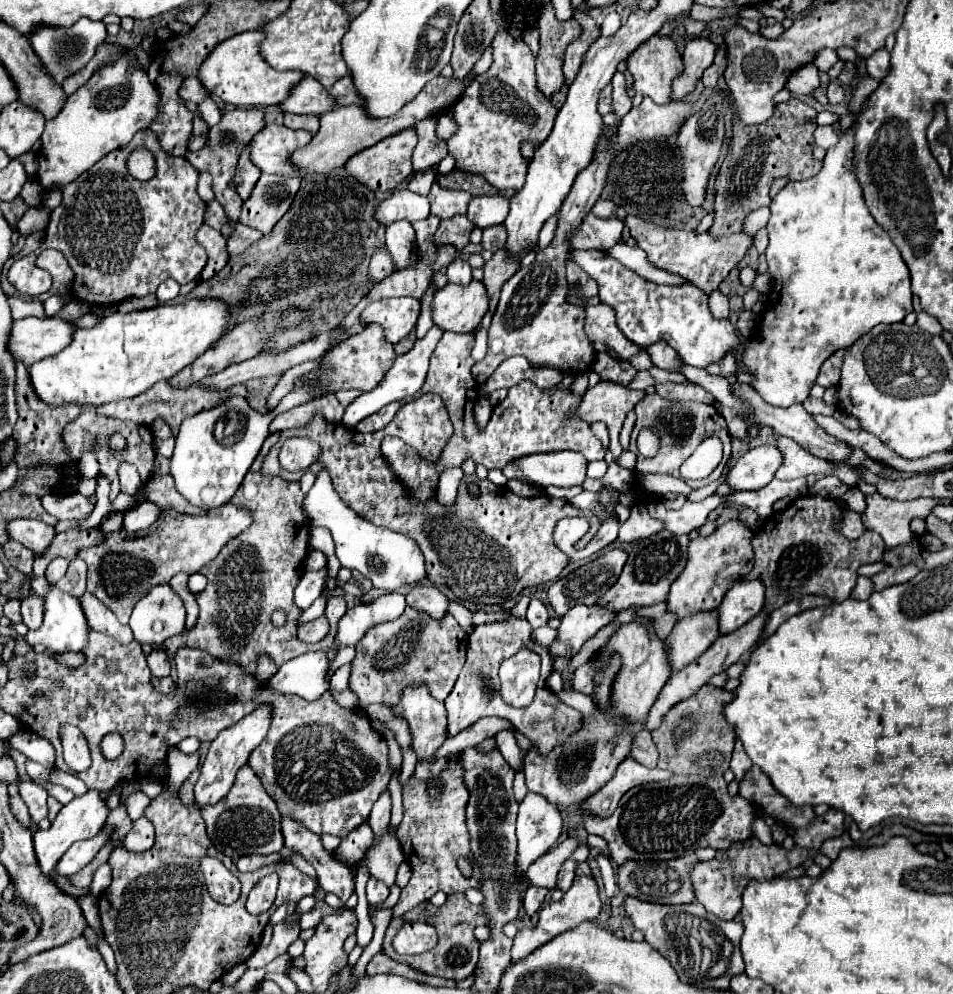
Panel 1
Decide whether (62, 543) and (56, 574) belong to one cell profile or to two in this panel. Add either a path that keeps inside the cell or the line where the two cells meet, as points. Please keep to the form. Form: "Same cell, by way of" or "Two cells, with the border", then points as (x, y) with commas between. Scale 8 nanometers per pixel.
Two cells, with the border (45, 577), (48, 565), (55, 558), (63, 557), (67, 560), (70, 560), (71, 562)

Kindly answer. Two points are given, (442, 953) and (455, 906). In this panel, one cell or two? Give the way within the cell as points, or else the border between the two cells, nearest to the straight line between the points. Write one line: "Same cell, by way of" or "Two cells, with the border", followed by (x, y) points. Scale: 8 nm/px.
Same cell, by way of (448, 929)

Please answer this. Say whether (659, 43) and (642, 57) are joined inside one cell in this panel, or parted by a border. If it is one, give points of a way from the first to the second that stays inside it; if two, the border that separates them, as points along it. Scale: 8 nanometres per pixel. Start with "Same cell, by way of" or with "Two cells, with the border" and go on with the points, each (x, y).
Same cell, by way of (648, 46)

